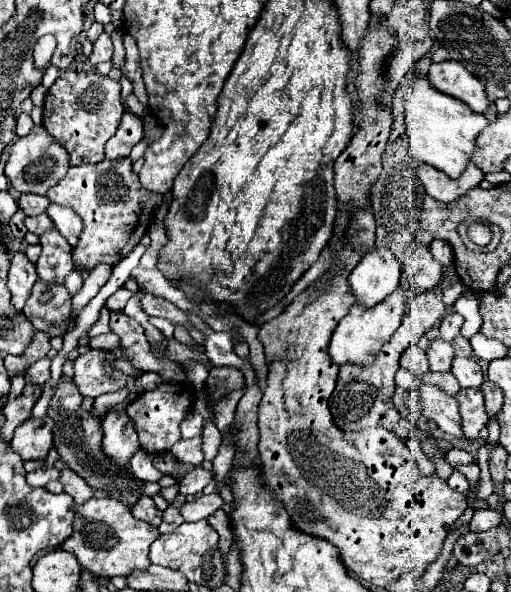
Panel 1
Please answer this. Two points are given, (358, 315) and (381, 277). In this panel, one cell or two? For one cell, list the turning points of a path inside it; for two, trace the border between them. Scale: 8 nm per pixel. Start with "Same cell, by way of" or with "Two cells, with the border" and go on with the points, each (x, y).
Two cells, with the border (356, 301), (359, 301), (367, 308), (376, 306), (386, 297), (389, 297), (389, 294), (392, 294), (397, 289), (399, 282), (403, 280)

